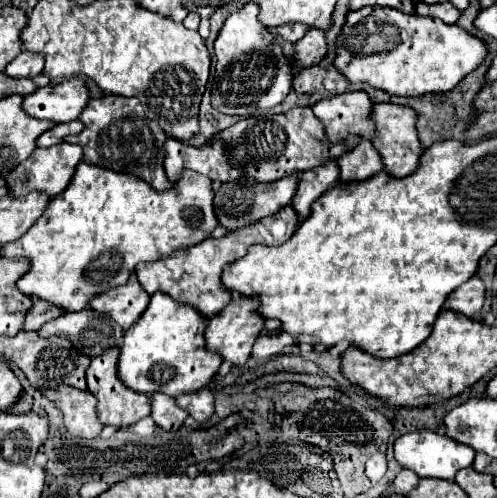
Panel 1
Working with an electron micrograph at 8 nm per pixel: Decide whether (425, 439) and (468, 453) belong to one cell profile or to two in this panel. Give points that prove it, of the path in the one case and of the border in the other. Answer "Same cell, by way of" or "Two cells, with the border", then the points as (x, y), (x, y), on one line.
Same cell, by way of (447, 453)

